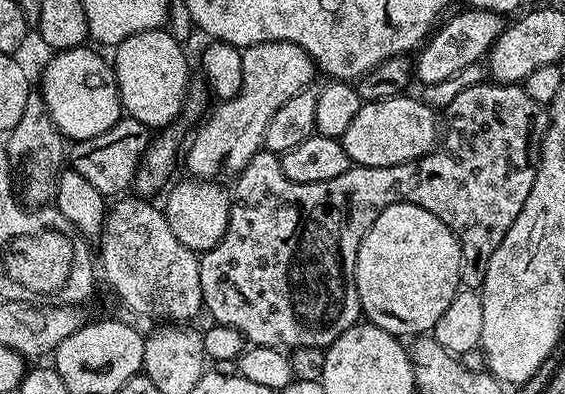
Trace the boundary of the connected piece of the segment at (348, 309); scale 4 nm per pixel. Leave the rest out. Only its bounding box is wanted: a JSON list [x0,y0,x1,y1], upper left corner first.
[199,82,545,350]

